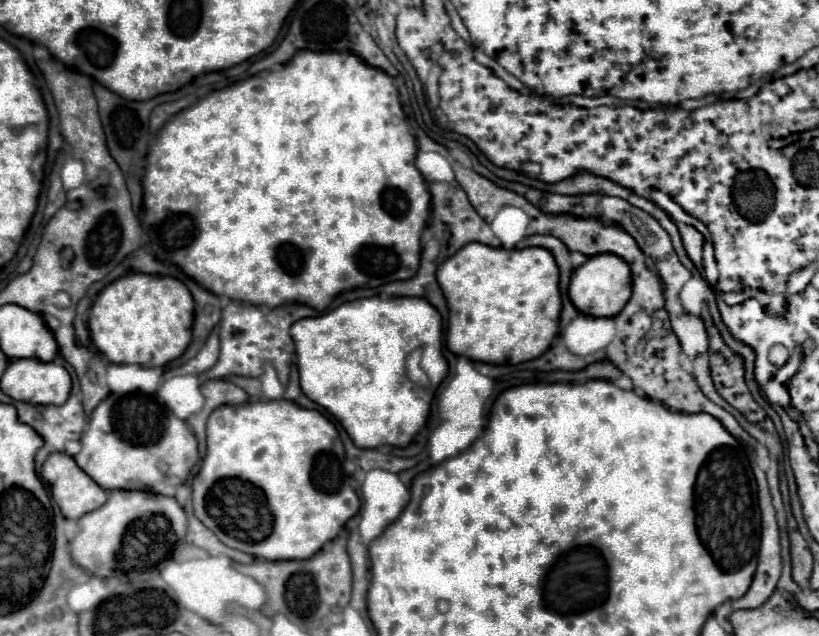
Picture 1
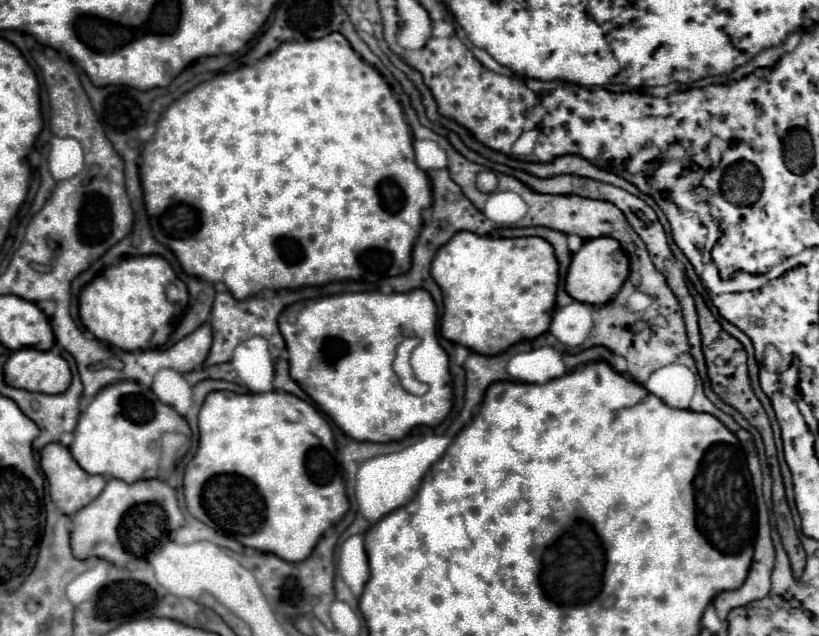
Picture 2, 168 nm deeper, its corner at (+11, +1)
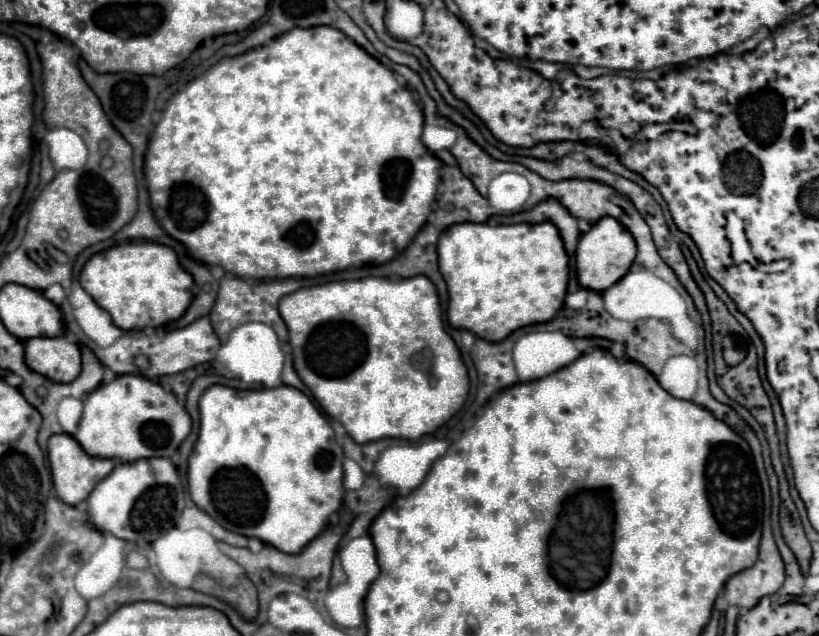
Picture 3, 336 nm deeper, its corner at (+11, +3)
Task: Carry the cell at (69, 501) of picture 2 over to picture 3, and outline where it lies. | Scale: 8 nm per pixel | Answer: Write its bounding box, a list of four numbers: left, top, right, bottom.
[49,434,115,506]

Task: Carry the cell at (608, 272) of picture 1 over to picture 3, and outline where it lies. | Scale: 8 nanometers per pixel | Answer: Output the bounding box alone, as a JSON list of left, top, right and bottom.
[575,216,637,292]

